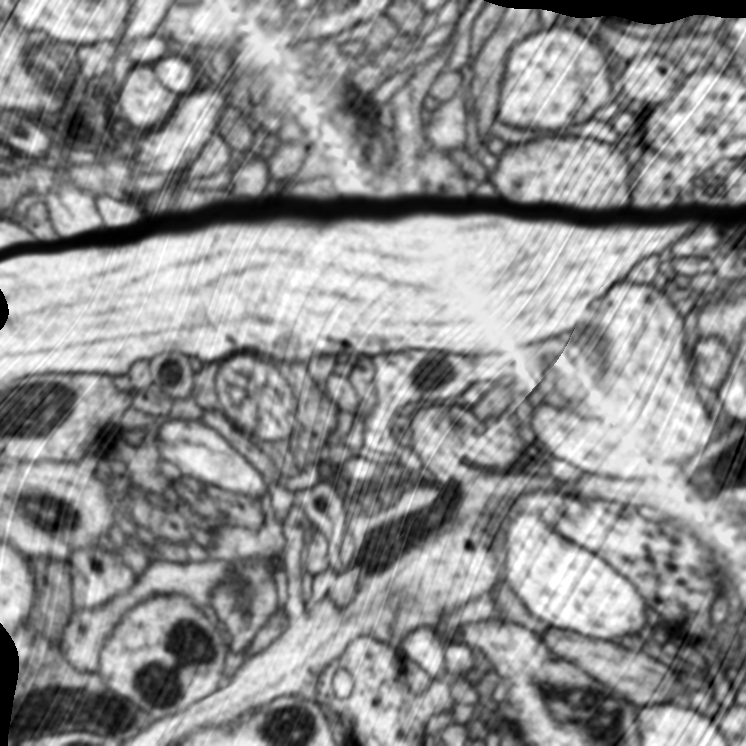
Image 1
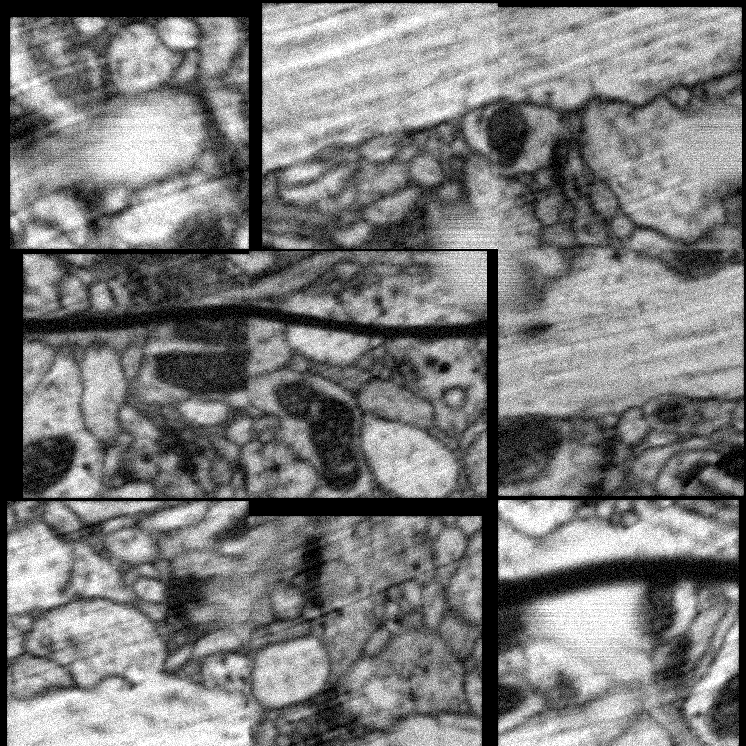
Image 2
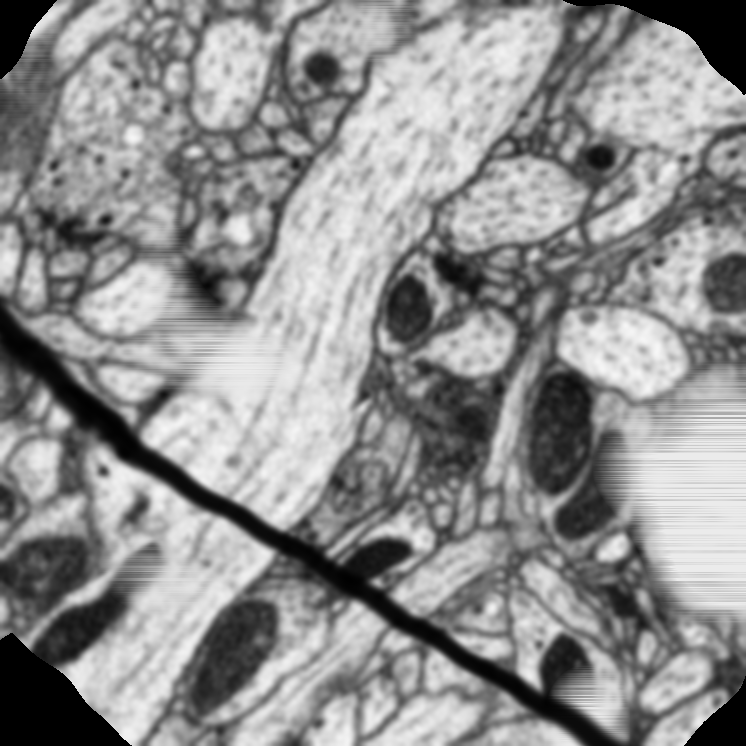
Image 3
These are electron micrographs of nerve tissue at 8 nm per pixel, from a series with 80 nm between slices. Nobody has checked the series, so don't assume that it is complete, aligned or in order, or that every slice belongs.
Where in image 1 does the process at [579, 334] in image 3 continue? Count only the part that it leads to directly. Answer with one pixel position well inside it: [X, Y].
[572, 588]

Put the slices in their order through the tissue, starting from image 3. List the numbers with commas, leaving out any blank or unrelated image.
3, 2, 1

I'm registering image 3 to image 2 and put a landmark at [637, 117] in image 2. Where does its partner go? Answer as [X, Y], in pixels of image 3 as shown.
[480, 188]

